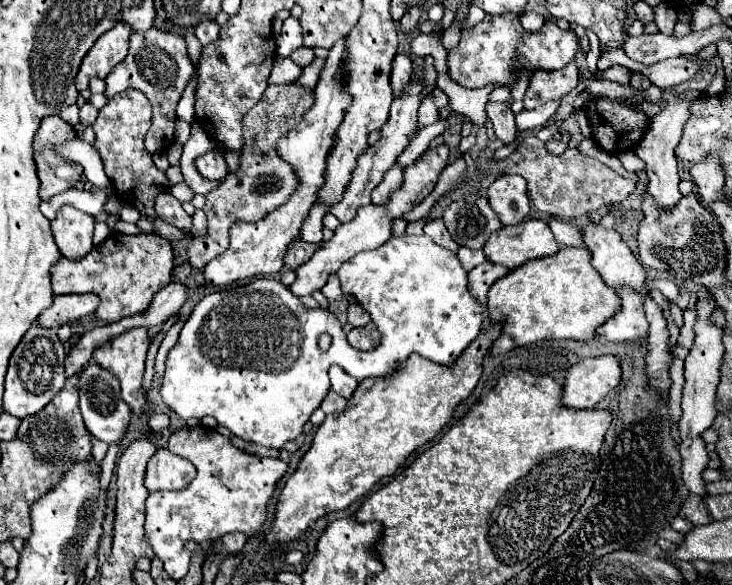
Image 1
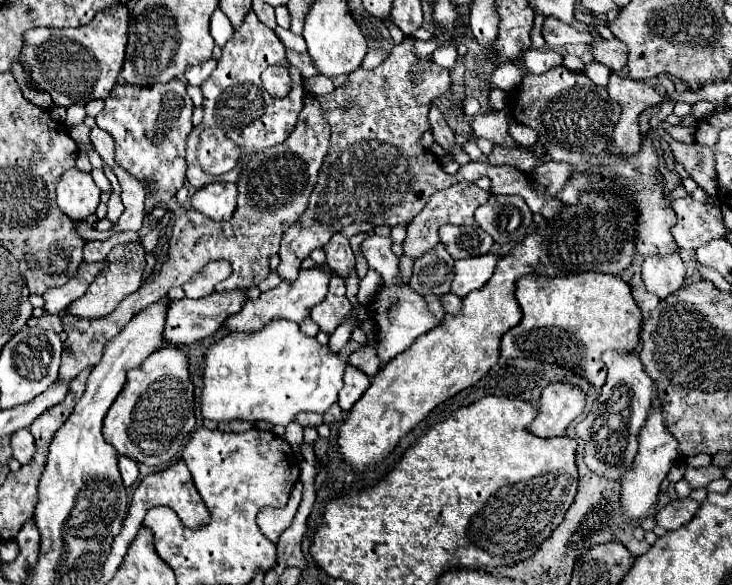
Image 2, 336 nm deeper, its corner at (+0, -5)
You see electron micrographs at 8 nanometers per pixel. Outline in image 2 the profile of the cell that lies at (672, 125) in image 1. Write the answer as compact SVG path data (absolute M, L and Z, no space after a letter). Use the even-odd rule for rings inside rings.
M679 249L665 255L649 255L643 261L643 283L645 289L655 293L659 299L669 297L681 287L685 279L685 265L679 257Z

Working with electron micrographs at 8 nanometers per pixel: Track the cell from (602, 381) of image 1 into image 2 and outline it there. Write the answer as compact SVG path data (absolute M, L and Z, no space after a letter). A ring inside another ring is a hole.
M549 383L541 393L539 415L531 423L531 433L539 437L565 435L567 425L585 409L587 395L569 383Z

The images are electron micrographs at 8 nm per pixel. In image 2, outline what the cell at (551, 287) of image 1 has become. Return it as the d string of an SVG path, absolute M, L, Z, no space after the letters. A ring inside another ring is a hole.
M525 275L517 279L515 295L523 311L523 321L503 335L503 357L535 357L539 361L551 361L583 375L595 387L601 387L605 383L601 353L607 349L633 351L639 343L641 311L631 297L631 287L619 275Z

